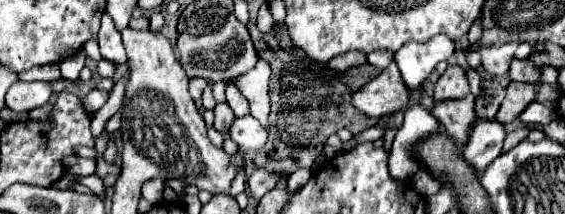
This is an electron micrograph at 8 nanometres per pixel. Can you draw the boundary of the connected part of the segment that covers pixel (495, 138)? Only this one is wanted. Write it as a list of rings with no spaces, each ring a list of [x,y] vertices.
[[[478,119],[474,123],[470,141],[464,145],[462,155],[476,169],[478,175],[486,169],[486,165],[490,165],[490,161],[494,161],[500,155],[504,137],[504,125],[498,121]]]

